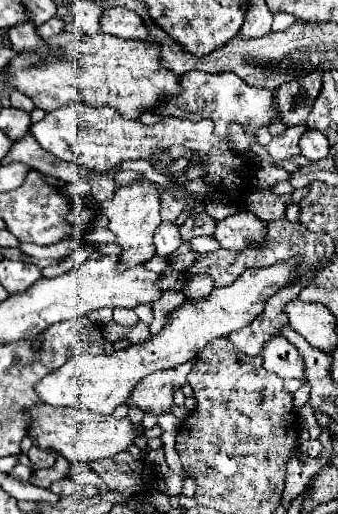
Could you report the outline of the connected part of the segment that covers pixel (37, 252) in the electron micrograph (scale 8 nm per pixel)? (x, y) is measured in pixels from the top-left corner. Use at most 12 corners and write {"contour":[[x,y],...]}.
{"contour":[[70,240],[40,246],[20,244],[34,258],[68,258]]}

